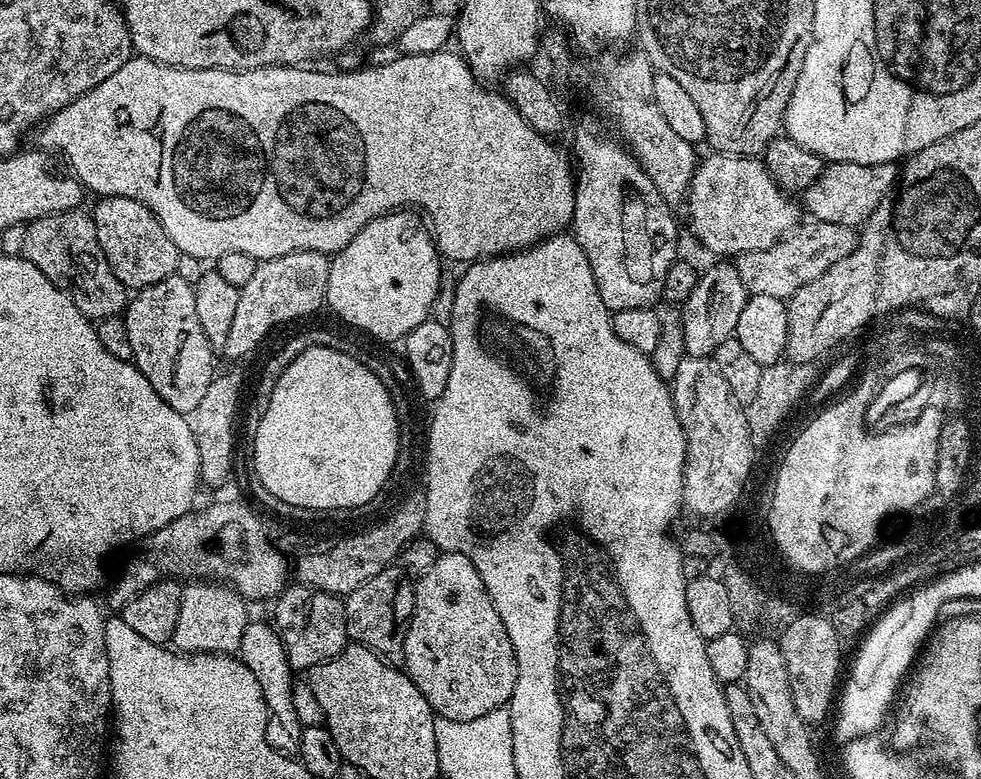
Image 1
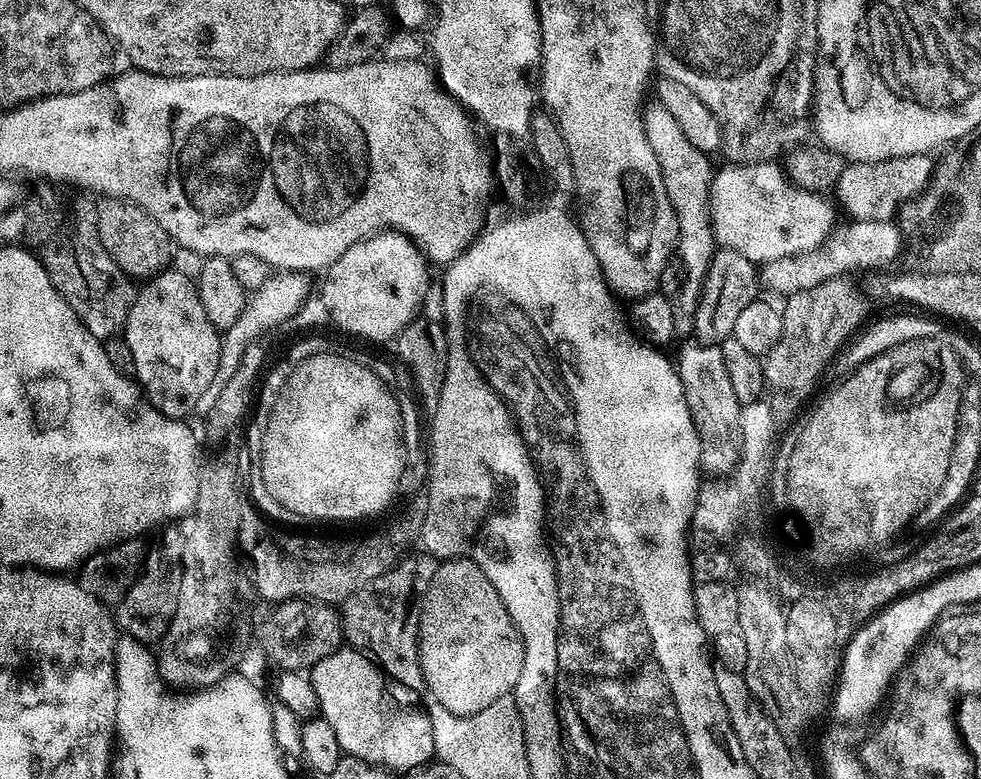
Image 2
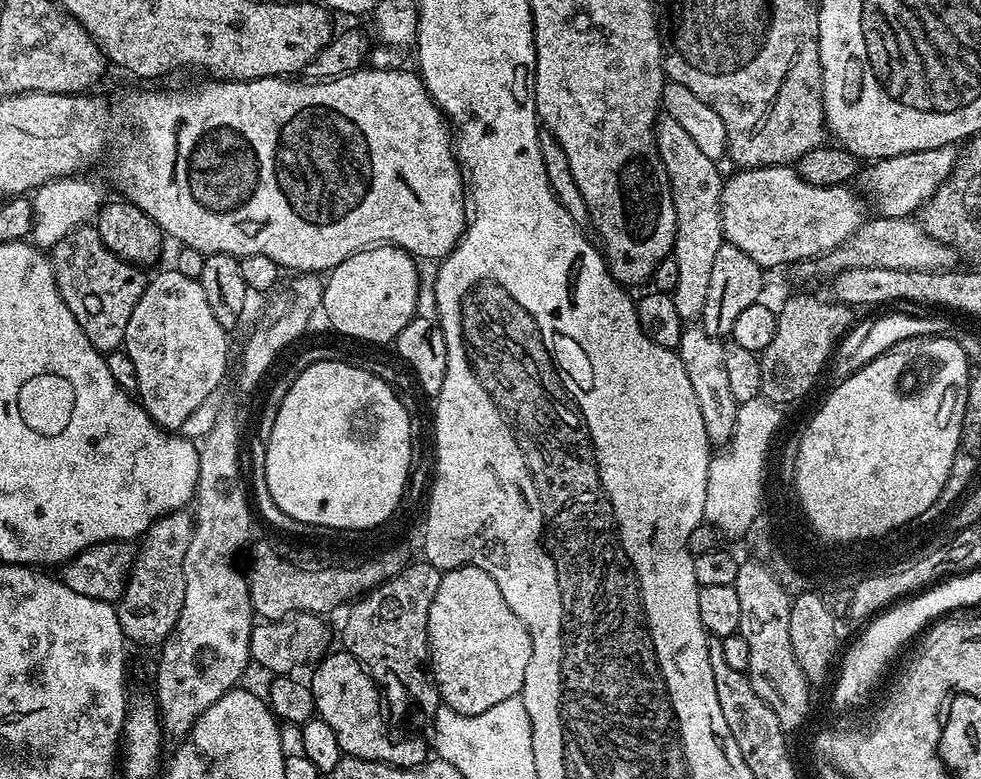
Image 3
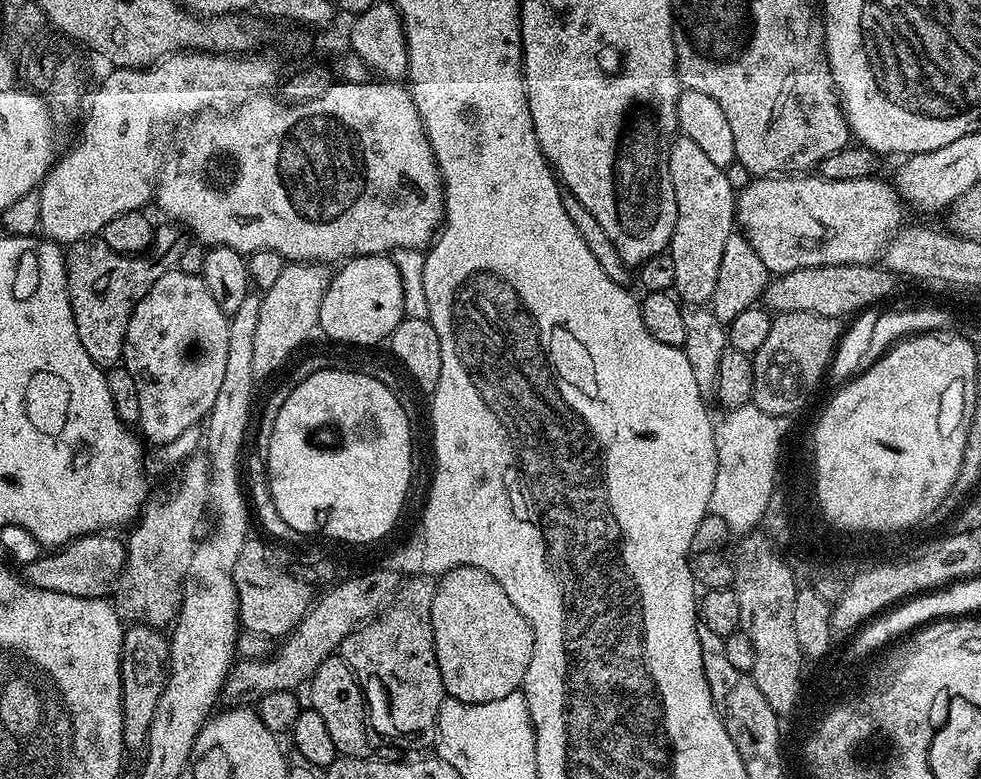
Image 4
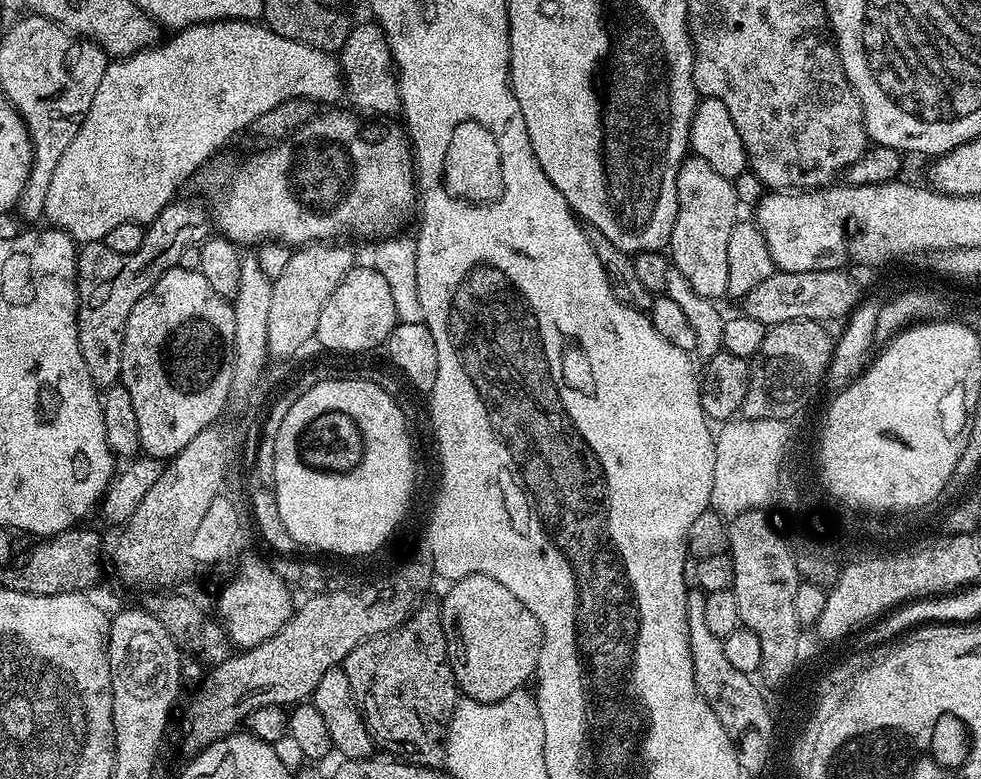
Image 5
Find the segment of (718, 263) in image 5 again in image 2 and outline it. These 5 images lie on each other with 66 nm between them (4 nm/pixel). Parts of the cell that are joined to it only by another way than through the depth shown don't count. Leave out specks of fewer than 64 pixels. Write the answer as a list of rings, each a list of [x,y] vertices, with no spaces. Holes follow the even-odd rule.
[[[652,102],[642,112],[644,134],[654,158],[658,160],[658,170],[662,172],[662,186],[666,186],[666,198],[674,206],[678,222],[678,260],[682,265],[682,283],[680,291],[671,297],[674,310],[673,337],[691,337],[696,327],[696,310],[708,267],[712,265],[712,255],[718,251],[716,236],[712,233],[712,220],[708,217],[708,186],[712,183],[714,164],[711,164],[709,153],[698,150],[682,134],[678,122],[659,104]]]

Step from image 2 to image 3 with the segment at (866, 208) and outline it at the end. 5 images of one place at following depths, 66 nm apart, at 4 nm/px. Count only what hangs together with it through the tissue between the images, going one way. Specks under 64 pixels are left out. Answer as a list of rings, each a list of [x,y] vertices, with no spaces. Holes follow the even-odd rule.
[[[955,147],[935,148],[925,152],[907,152],[891,156],[885,160],[869,163],[859,173],[859,191],[876,203],[876,208],[884,218],[908,218],[919,213],[931,196],[943,186],[956,166],[958,152]]]

